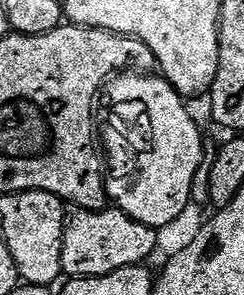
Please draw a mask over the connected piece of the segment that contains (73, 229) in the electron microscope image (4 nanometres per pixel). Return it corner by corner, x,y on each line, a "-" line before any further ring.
71,207
63,221
63,275
73,279
96,279
117,269
146,264
159,243
159,235
156,228
141,225
141,221
118,209
86,211

